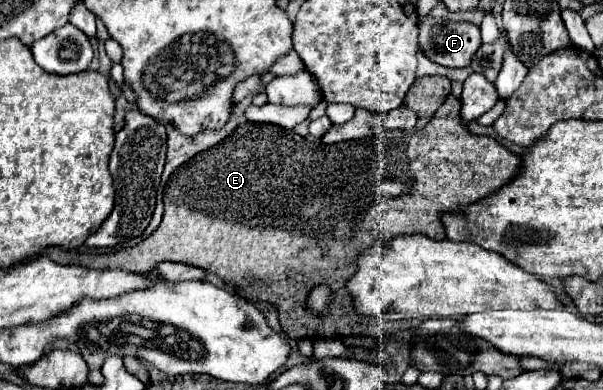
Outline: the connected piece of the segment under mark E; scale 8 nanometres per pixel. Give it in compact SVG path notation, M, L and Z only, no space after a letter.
M449 95L447 101L437 109L437 113L431 117L431 121L419 131L419 129L395 129L395 131L385 131L381 135L371 135L359 141L343 141L343 143L335 143L335 145L323 145L321 141L313 141L313 139L305 139L299 137L295 131L289 129L281 129L277 125L269 125L269 123L249 123L243 117L243 105L235 103L231 109L231 117L225 123L225 127L217 129L217 131L201 131L197 135L181 135L175 127L171 127L171 123L165 125L167 129L167 163L165 163L165 173L169 173L169 181L165 185L163 191L163 201L165 201L165 215L161 225L157 227L157 231L147 237L143 243L139 243L137 247L131 249L123 249L119 253L113 255L93 255L93 253L67 253L61 247L49 247L45 249L41 255L49 255L53 261L59 261L61 265L85 265L89 269L127 269L127 271L135 271L135 273L147 273L151 269L155 269L161 261L179 261L179 263L187 263L187 265L197 265L205 271L211 271L215 275L219 275L221 279L225 279L227 283L231 283L233 287L241 287L243 295L247 299L253 299L253 295L285 295L285 291L289 291L289 295L297 295L297 299L301 299L301 291L311 291L317 285L327 285L333 295L337 297L341 289L345 289L343 285L347 283L347 279L351 277L351 273L355 271L353 261L357 259L359 251L371 247L377 239L395 239L399 235L413 235L413 233L423 233L431 239L443 239L445 237L445 229L443 223L439 219L439 215L447 209L461 209L465 205L471 205L473 201L479 201L485 195L495 193L497 189L501 189L505 183L509 183L509 179L515 177L515 171L519 169L519 157L513 155L511 151L507 151L503 145L499 145L495 139L491 137L477 137L471 135L459 119L459 99L455 95Z

